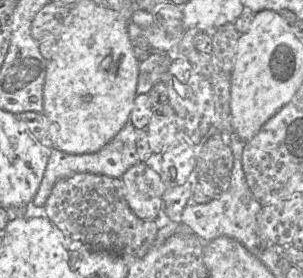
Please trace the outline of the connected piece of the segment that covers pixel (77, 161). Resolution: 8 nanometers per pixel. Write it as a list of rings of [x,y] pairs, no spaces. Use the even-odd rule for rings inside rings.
[[[128,120],[119,133],[111,139],[103,148],[95,153],[89,154],[69,154],[60,150],[53,149],[48,159],[47,167],[40,184],[40,187],[32,200],[34,206],[43,207],[51,194],[51,191],[61,179],[71,177],[80,173],[91,173],[104,175],[113,178],[121,178],[123,174],[139,161],[136,138],[138,131]]]

